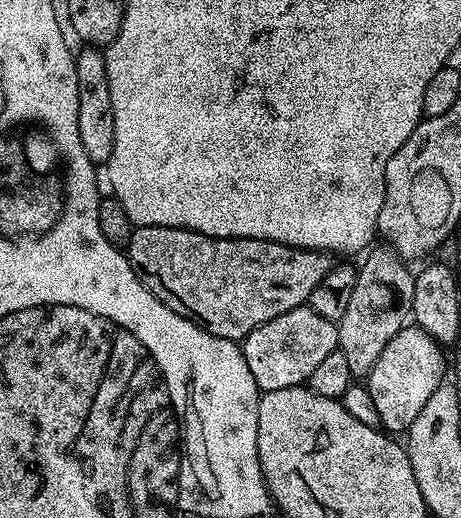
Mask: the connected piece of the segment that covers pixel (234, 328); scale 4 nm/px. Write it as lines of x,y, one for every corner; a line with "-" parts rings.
135,227
133,233
130,234
128,258
136,277
140,277
143,285
160,302
168,305
168,309
172,309
172,313
180,313
180,317
192,321
200,329
204,329
216,337
235,341
245,339
248,333
252,333
252,329
264,325
264,321
272,321
272,317
280,317
280,313
288,313
292,309
303,306
316,289
316,285
320,285
326,274
332,270
331,256
320,251
309,251
303,247
289,247
283,243
273,243
267,239
213,239
195,231
185,231
183,227

